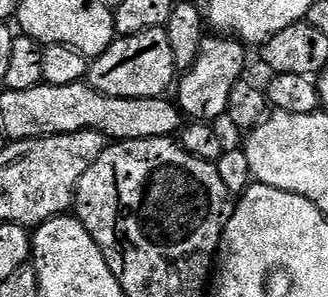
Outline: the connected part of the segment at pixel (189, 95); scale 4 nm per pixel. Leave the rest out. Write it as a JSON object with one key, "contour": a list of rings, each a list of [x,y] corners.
{"contour":[[[212,33],[204,38],[194,65],[183,72],[175,88],[175,102],[187,118],[189,115],[189,120],[217,121],[227,116],[230,89],[234,89],[234,85],[238,85],[238,81],[246,75],[244,66],[248,63],[248,51],[249,48],[235,37]]]}

